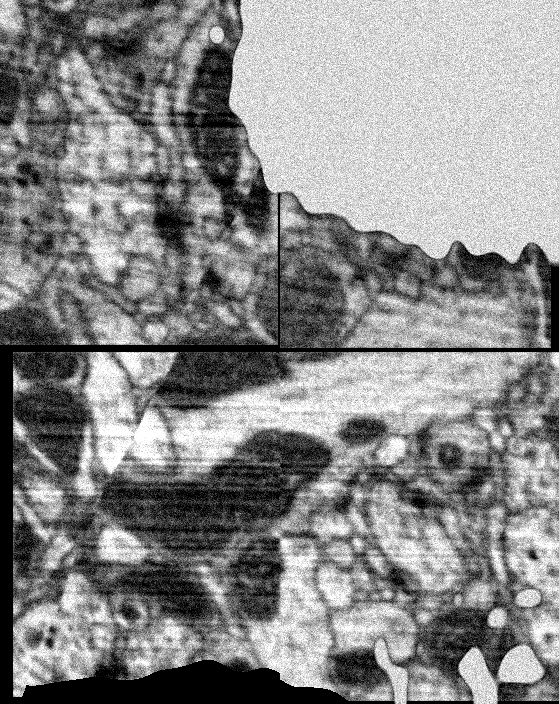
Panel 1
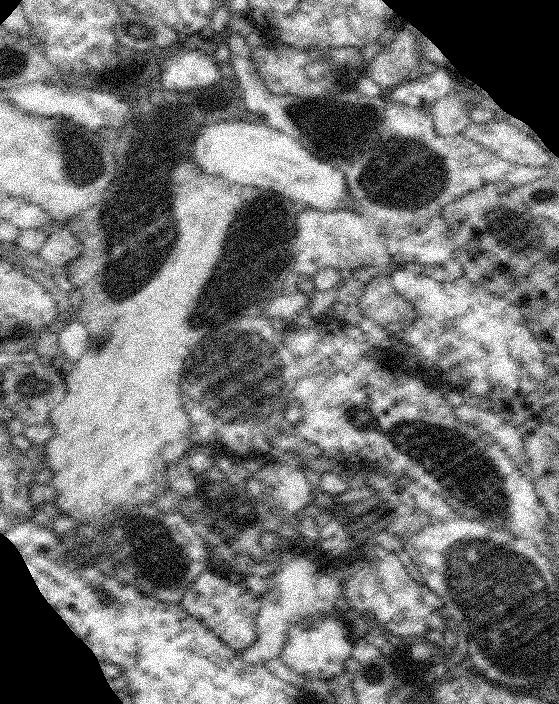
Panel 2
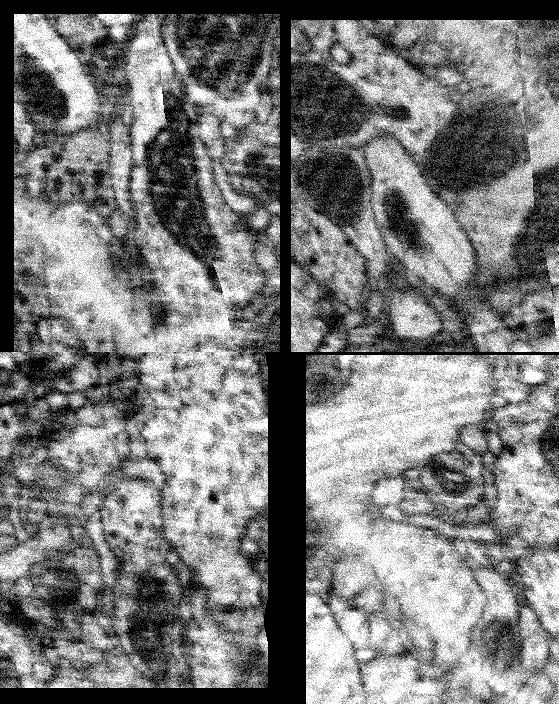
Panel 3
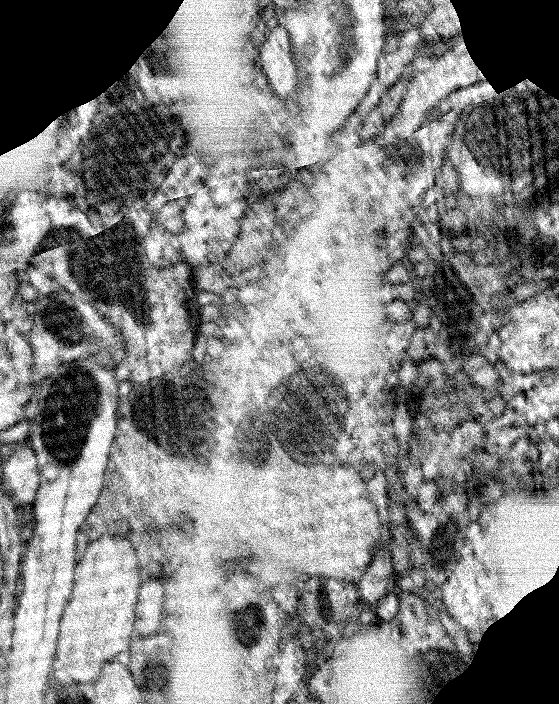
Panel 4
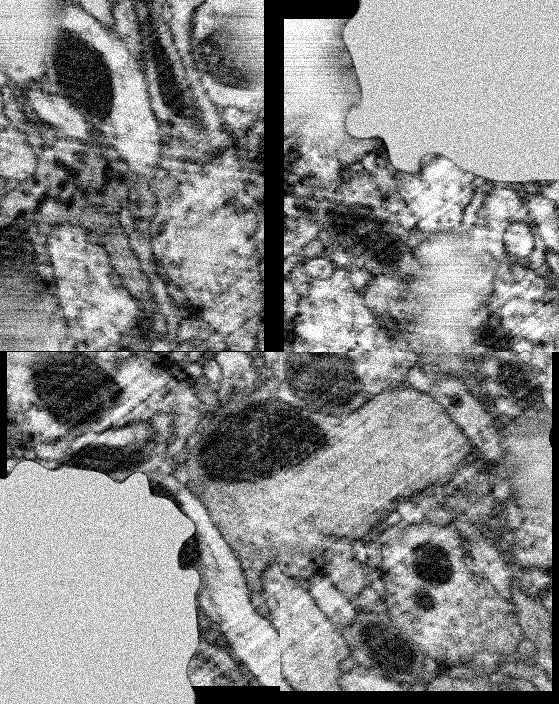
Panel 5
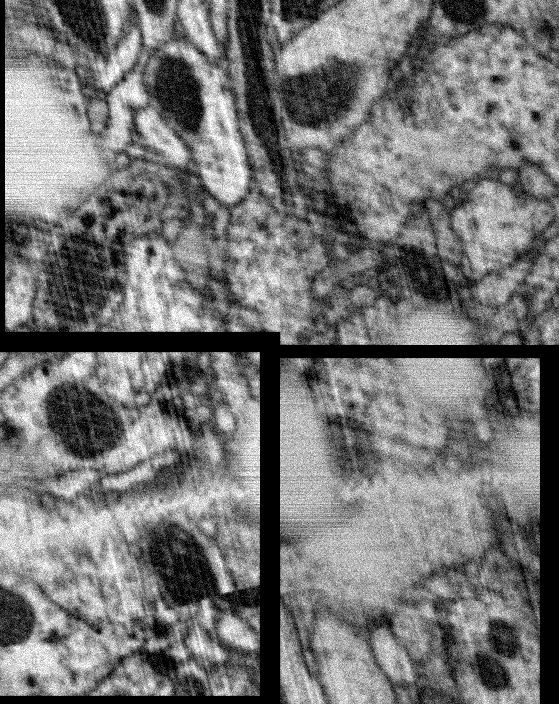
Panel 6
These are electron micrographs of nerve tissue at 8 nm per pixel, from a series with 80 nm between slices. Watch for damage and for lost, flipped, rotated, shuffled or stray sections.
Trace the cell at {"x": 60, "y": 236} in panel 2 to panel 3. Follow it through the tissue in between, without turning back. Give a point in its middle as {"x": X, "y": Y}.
{"x": 349, "y": 578}

